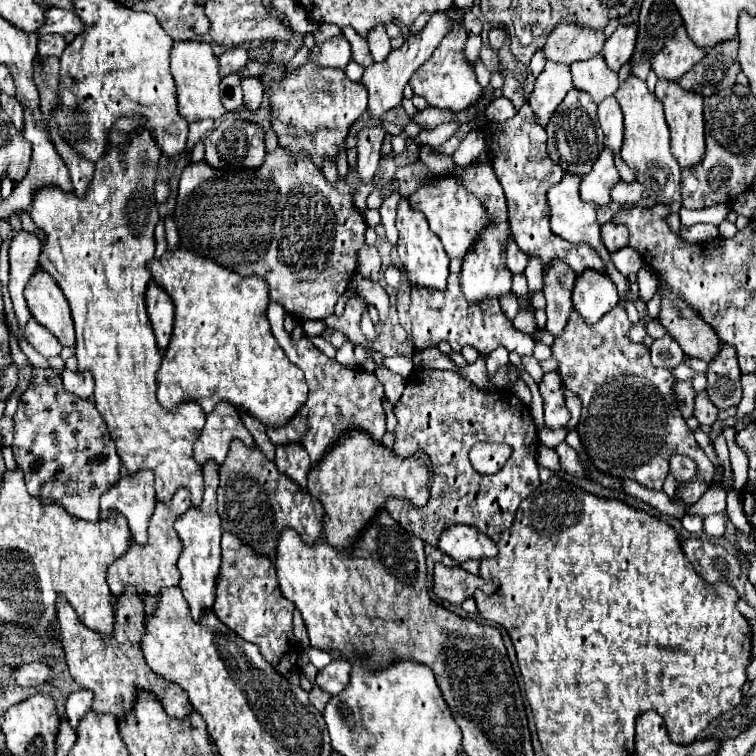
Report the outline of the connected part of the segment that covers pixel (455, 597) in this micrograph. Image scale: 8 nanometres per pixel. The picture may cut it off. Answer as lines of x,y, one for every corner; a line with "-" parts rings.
444,564
434,566
434,594
442,600
448,600
452,604
462,604
466,598
470,598
478,588
492,592
488,588
488,582
480,576
474,576
460,566
448,568

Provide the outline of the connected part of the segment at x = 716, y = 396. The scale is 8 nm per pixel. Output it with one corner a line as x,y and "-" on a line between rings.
724,344
718,356
714,358
714,362
708,366
708,388
706,388
710,400
720,410
736,406
740,402
741,375
738,360
736,360
736,348
732,348
730,344

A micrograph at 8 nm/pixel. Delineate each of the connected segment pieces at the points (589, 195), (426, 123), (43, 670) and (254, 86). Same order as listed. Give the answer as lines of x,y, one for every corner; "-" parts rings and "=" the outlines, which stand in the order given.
604,148
592,166
592,172
584,176
580,184
580,198
584,202
594,202
598,206
610,202
610,190
620,182
618,168
614,164
614,152
=
426,108
426,110
420,110
418,116
414,116
412,120
420,126
424,126
426,130
432,130
444,122
450,122
454,116
452,110
438,110
438,108
=
44,662
24,664
24,666
16,668
16,672
14,672
14,680
20,686
38,686
38,684
44,684
50,676
52,676
52,668
=
248,76
244,78
244,104
250,108
250,110
258,110
260,104
262,104
262,84
260,84
260,78
254,78
254,76

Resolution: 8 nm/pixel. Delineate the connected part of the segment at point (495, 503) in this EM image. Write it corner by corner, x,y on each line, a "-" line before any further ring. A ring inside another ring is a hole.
414,368
406,378
406,388
394,414
398,420
394,430
396,454
406,458
416,450
424,450
432,462
434,480
424,508
412,508
406,500
388,498
386,510
404,530
422,538
426,544
438,546
442,530
450,524
468,524
486,536
508,530
520,502
540,486
536,468
538,432
530,408
510,388
480,390
454,372
-
476,442
508,444
512,446
512,456
500,472
492,476
480,474
468,460
468,452

